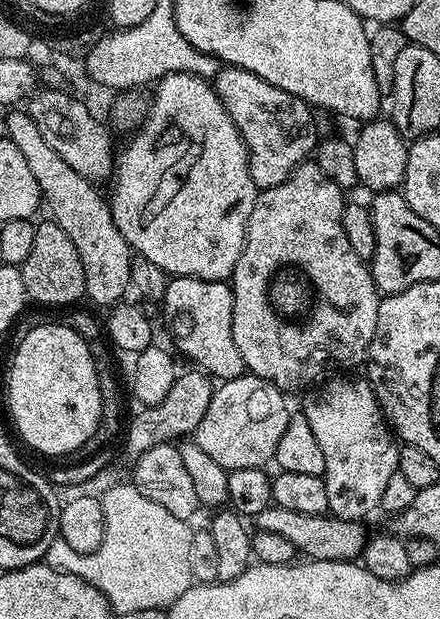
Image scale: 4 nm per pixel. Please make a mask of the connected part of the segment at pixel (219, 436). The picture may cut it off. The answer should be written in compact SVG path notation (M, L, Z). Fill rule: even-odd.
M248 372L222 381L213 391L211 404L207 404L195 441L225 470L264 467L265 462L273 462L273 453L291 417L291 410L285 407L285 398L275 384Z

